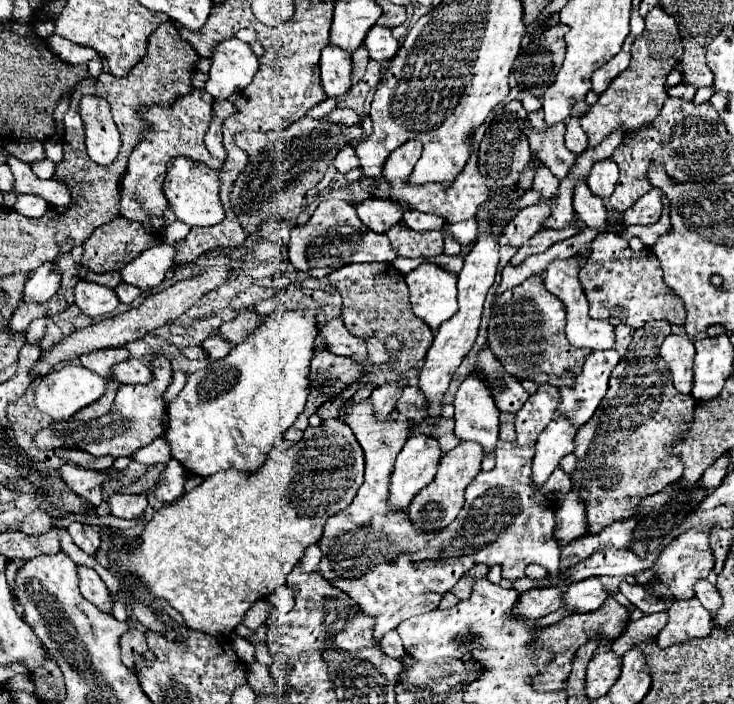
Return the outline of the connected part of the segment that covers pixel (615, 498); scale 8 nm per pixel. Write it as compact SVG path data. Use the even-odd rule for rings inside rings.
M666 320L650 322L634 332L630 348L610 376L610 388L602 400L600 410L578 430L574 438L574 454L578 462L576 470L570 474L570 480L572 490L578 492L580 500L584 502L590 534L598 534L602 532L602 528L632 516L634 508L644 496L664 490L668 484L676 482L682 476L682 462L670 452L670 444L674 444L672 440L678 440L678 436L682 436L684 424L692 420L696 400L690 394L682 394L674 388L670 380L670 370L666 368L666 362L658 356L658 344L662 344L668 334L670 324Z

